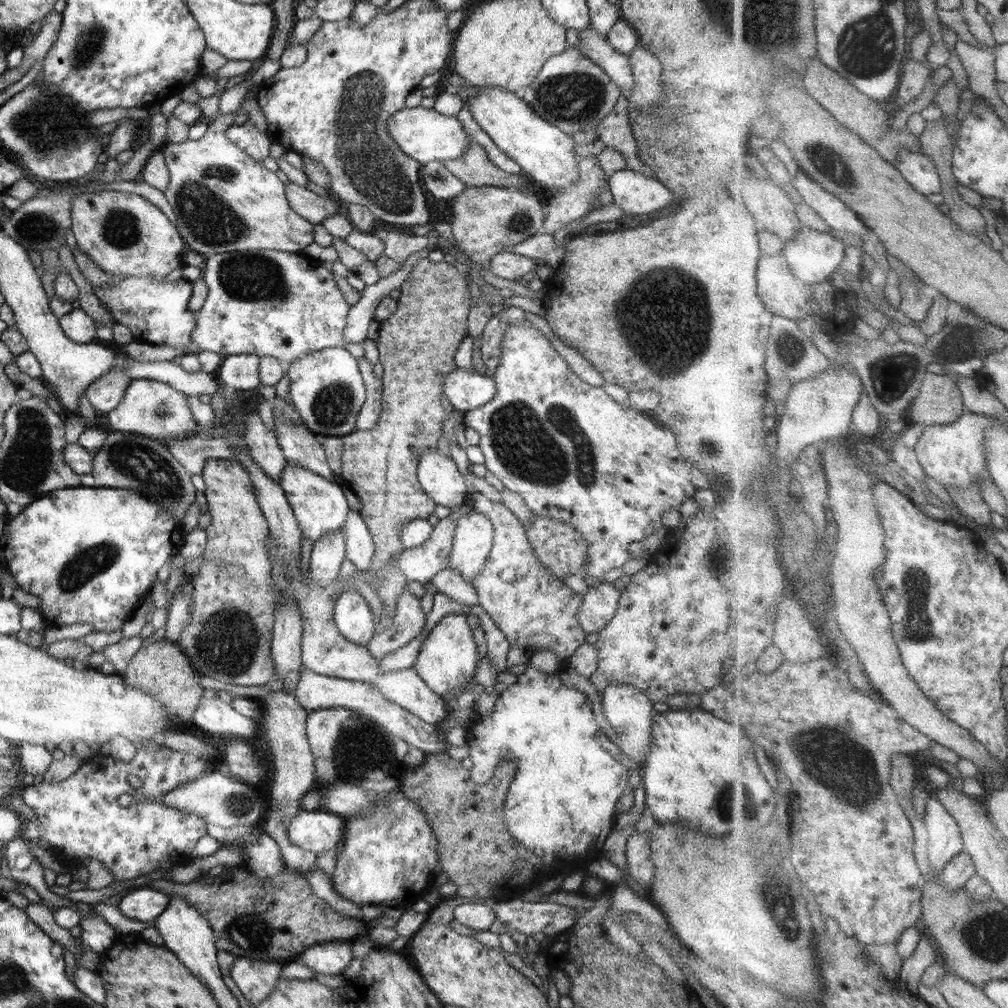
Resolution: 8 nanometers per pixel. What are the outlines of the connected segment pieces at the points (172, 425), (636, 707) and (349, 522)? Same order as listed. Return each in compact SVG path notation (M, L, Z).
M140 377L132 379L124 399L117 408L102 416L105 428L111 431L132 432L144 438L159 440L166 446L170 440L184 440L198 435L199 429L190 412L188 396L162 381Z
M610 683L606 684L605 689L600 694L601 702L603 703L603 714L609 724L608 733L614 738L614 744L618 743L621 752L624 752L628 758L632 758L634 762L639 764L639 769L642 770L644 765L640 762L645 761L647 748L651 739L651 724L654 707L653 703L639 688L628 683Z
M349 509L343 529L346 558L356 565L357 570L368 570L375 557L375 543L358 510Z

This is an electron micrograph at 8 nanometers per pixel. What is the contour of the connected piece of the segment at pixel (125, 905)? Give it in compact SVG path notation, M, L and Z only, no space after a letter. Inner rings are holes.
M141 887L118 900L118 909L129 919L143 923L153 922L168 908L168 894L158 892L150 887Z

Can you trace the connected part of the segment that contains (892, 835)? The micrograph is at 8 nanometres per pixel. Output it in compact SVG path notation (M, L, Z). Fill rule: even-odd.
M820 657L819 659L812 659L808 662L802 661L790 661L786 660L784 664L781 664L778 667L778 671L772 672L772 674L764 674L764 672L758 672L757 670L748 670L746 674L742 674L744 676L744 682L740 680L740 678L736 678L736 682L728 682L730 680L730 676L724 678L722 682L718 683L716 687L703 692L700 695L702 700L702 708L708 710L708 712L714 712L714 716L718 718L727 720L730 724L735 724L736 727L741 727L742 724L745 724L747 731L750 732L750 736L756 740L756 742L760 742L760 746L764 746L766 748L766 752L768 752L768 756L774 760L774 764L778 764L780 768L784 768L786 772L788 772L788 776L792 778L792 782L794 782L794 800L796 802L818 802L818 804L796 804L794 808L798 810L796 812L796 818L804 818L804 820L796 820L796 824L794 824L794 854L792 854L792 862L796 864L796 872L800 874L800 878L804 880L804 884L810 888L810 890L814 890L816 892L816 898L820 900L820 904L822 904L822 910L824 910L824 914L828 914L828 917L834 917L838 922L842 925L842 930L850 936L850 938L857 939L858 941L867 945L886 945L886 944L895 944L896 941L900 942L900 937L904 934L904 931L909 926L914 926L920 918L922 918L924 914L924 899L925 899L925 890L927 888L927 878L922 874L922 870L920 870L920 864L918 864L918 858L916 858L916 834L914 834L914 826L912 826L912 816L911 812L902 801L900 801L900 796L897 793L897 790L893 785L893 756L896 753L904 753L904 754L912 754L912 752L918 752L918 750L928 750L932 749L933 746L937 743L933 738L930 738L925 732L918 730L913 724L910 724L910 721L907 721L901 713L896 710L896 708L891 706L891 703L888 701L884 701L884 698L876 701L874 698L870 698L869 696L865 696L862 692L856 689L856 686L850 682L850 676L848 676L848 672L843 665L839 665L838 661L834 658L826 658Z

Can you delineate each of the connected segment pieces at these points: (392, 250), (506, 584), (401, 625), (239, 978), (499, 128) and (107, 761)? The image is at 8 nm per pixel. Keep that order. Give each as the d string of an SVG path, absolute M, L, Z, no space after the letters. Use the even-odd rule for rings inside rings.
M378 222L371 234L377 236L384 243L383 254L396 260L399 268L405 260L414 253L419 253L430 244L430 237L408 234L403 230L395 231L396 228L387 227Z
M476 490L474 494L472 507L488 517L494 528L493 547L490 549L482 570L471 582L478 595L478 605L490 615L490 618L504 632L511 645L522 646L526 652L527 649L543 648L554 652L560 662L567 659L586 640L587 632L582 630L577 617L583 595L575 593L539 561L533 546L526 538L522 522L504 503L492 502Z
M406 586L397 600L391 625L384 633L372 637L367 644L367 649L374 658L382 659L386 654L406 646L424 630L426 615L420 602L421 599Z
M236 957L229 975L242 992L242 996L249 1000L251 1007L256 1007L275 989L286 962L262 962Z
M487 86L475 90L475 94L466 99L469 104L470 112L486 132L496 143L496 146L503 150L521 168L521 174L531 178L538 186L551 190L556 195L563 188L568 188L579 180L581 172L578 166L577 156L575 155L575 144L571 135L562 132L561 128L550 124L541 116L538 116L529 104L524 102L519 94L508 92L499 86Z
M141 744L137 747L135 757L128 762L114 760L106 753L94 754L80 766L78 772L62 782L48 784L42 781L36 785L22 786L21 798L36 812L38 819L34 823L23 818L20 836L34 842L38 842L38 837L41 837L46 844L49 844L54 859L70 872L81 866L86 867L84 859L96 858L104 865L104 868L113 873L114 878L110 886L148 873L154 873L156 876L165 862L171 862L174 867L180 858L192 856L198 839L207 834L207 822L195 814L188 814L185 810L166 806L159 798L177 789L182 783L214 770L206 765L205 758L170 750L164 744L158 745L162 747L153 753L147 753ZM130 774L134 776L136 782L130 783L126 779ZM120 794L132 796L134 804L121 806L118 803Z

